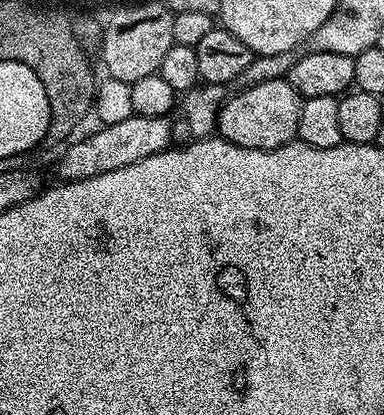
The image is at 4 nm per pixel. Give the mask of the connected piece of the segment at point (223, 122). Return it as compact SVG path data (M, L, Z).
M285 77L271 79L263 83L255 83L238 88L238 93L228 96L222 102L221 110L217 113L216 132L225 141L235 143L239 147L248 149L278 149L289 144L297 137L299 127L299 111L301 110L302 96L295 91L295 87Z

